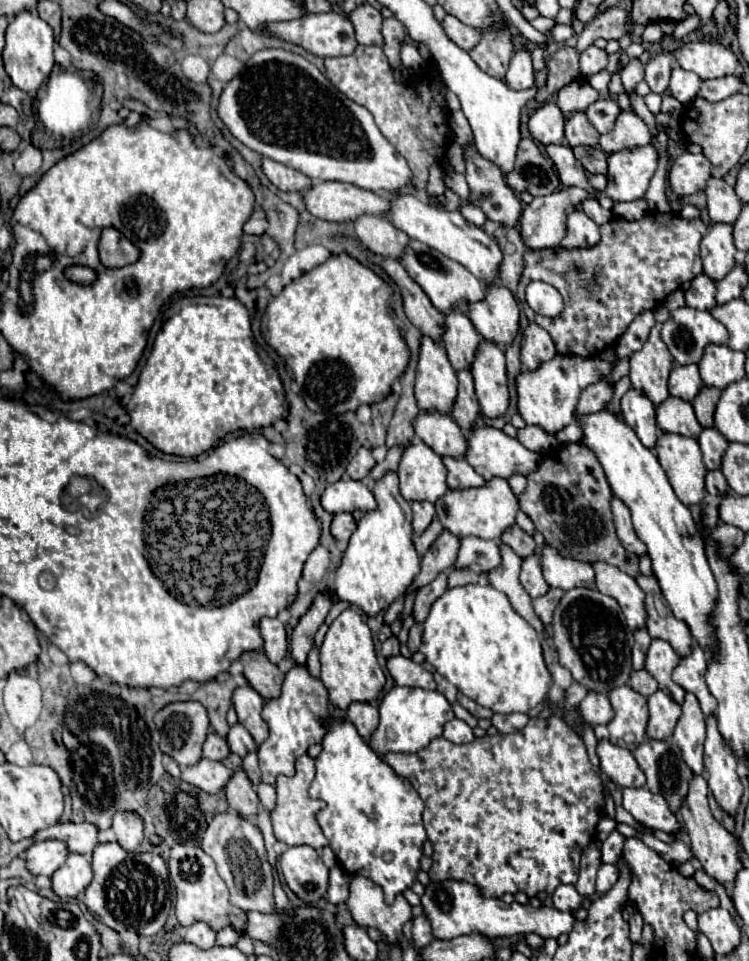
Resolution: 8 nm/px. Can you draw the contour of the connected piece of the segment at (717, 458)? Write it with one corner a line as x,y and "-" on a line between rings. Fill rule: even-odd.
704,429
702,435
698,437
698,443
700,443
700,449
702,449
706,469
708,471
720,469
728,441
718,433
718,429

